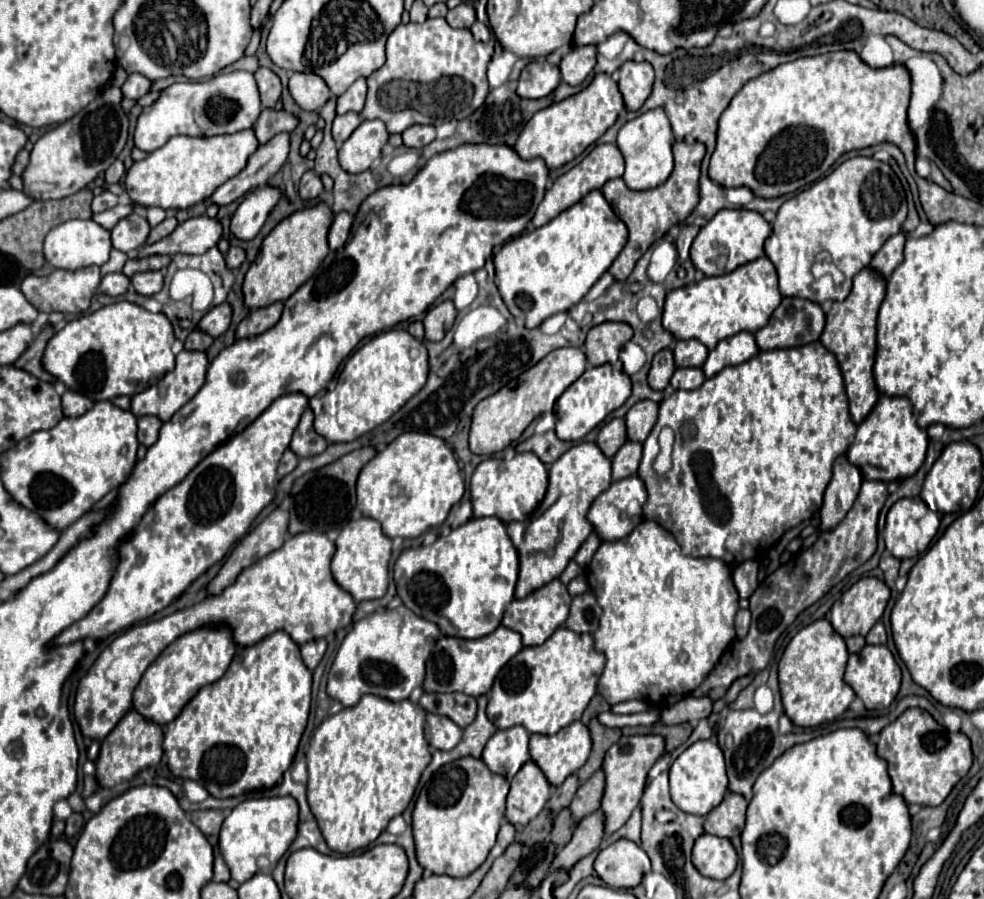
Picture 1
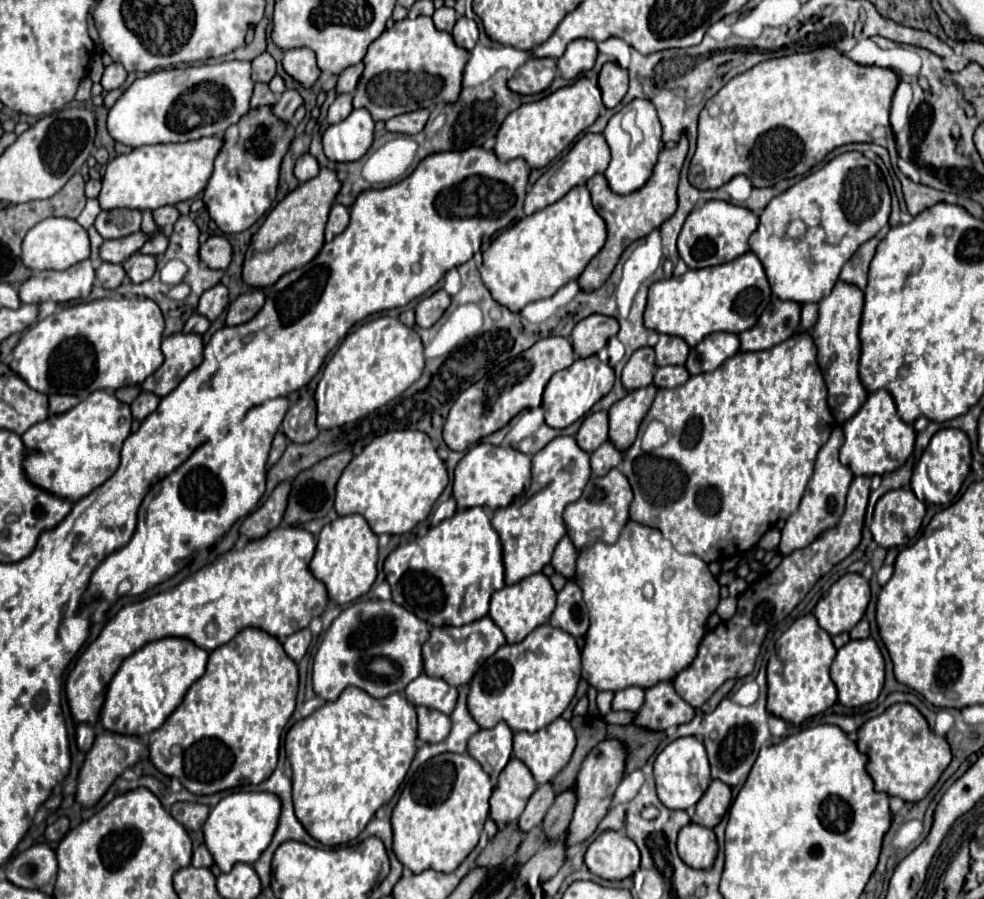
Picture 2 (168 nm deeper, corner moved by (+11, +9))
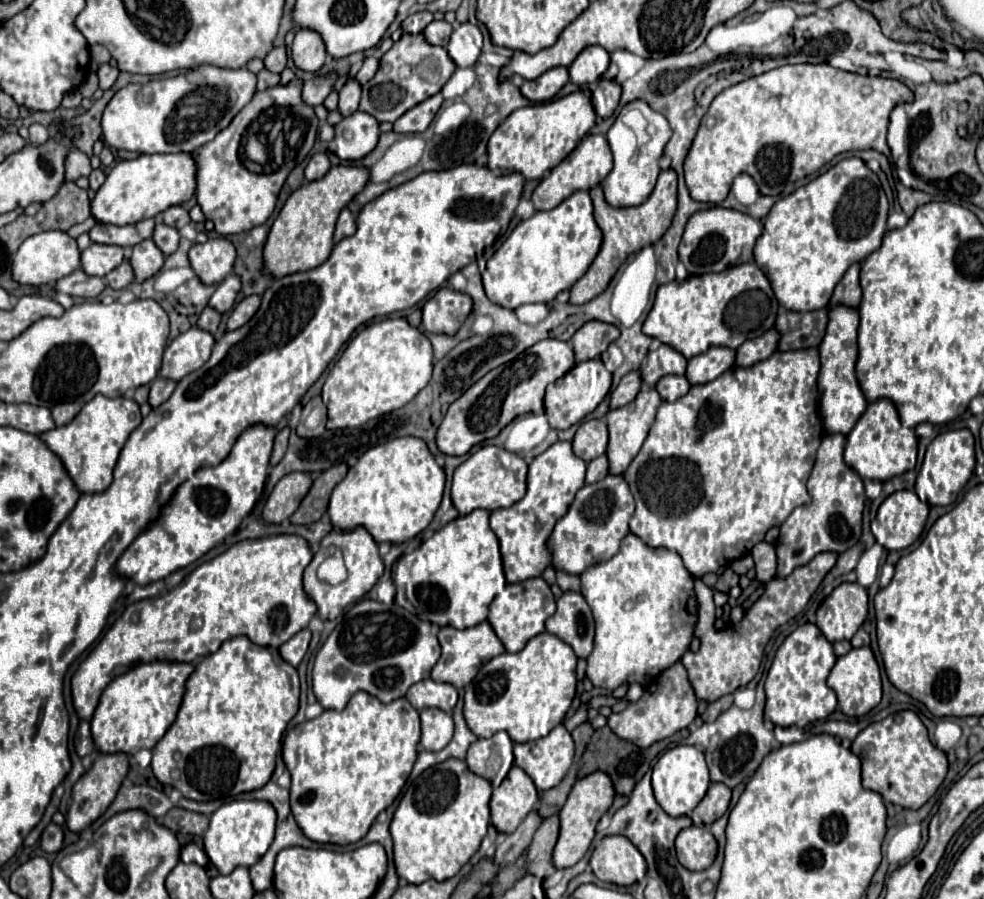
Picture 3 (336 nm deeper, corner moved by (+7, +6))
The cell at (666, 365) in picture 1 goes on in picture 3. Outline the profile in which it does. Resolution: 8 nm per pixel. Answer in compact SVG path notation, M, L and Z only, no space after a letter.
M629 371L621 379L617 389L611 393L611 409L617 409L617 407L623 407L623 405L631 403L637 397L637 393L641 391L641 387L643 387L641 371Z

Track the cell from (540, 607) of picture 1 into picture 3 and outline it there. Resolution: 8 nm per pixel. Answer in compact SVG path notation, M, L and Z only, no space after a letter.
M535 577L535 579L515 583L515 585L507 585L505 591L493 599L487 621L495 629L497 637L503 641L505 649L515 653L515 651L521 651L531 637L545 631L545 621L553 613L555 613L555 597L553 597L549 585L545 583L545 579Z

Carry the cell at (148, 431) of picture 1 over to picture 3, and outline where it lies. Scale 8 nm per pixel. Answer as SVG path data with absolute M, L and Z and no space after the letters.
M157 377L153 383L151 383L151 391L149 391L149 405L155 409L159 407L161 403L165 403L171 393L175 391L175 381L167 381L167 379L161 379Z

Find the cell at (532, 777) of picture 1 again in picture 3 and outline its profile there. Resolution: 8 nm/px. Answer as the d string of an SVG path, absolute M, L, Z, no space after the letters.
M513 765L511 773L507 773L507 781L493 789L491 823L497 831L513 833L525 815L537 807L537 799L539 793L531 777Z

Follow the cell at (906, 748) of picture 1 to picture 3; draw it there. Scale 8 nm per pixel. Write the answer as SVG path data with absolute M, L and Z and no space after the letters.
M899 711L879 723L871 723L857 735L851 751L863 763L863 787L881 793L887 803L895 803L905 809L923 807L939 789L949 769L947 755L929 741L925 725L913 711Z

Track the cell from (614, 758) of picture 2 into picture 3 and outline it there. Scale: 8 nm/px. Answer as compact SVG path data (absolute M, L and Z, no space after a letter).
M595 771L595 773L579 779L573 785L567 803L563 805L563 809L559 813L561 833L559 833L559 841L555 845L555 853L553 853L555 867L571 867L587 853L587 849L595 837L595 827L597 827L599 819L603 817L603 813L611 807L613 797L615 797L615 787L613 787L611 777L605 771Z

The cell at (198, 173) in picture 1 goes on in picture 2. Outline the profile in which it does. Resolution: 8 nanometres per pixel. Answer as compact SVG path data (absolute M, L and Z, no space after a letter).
M199 138L183 144L153 144L131 150L129 154L113 158L103 176L99 204L103 210L131 208L131 210L157 210L167 204L177 204L195 198L209 182L213 160L223 146L221 138Z

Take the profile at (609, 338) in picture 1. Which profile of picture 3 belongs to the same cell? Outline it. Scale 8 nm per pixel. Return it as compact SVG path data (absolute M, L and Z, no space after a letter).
M603 321L585 323L571 337L575 349L575 361L589 361L599 357L617 337L619 337L619 329L611 323L603 323Z

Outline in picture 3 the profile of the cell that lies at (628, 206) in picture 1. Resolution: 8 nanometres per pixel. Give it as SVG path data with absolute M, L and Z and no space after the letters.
M665 169L659 173L657 185L653 189L653 193L647 197L647 201L643 201L637 207L613 207L607 203L601 185L593 187L591 191L591 199L593 199L593 207L595 207L595 221L603 231L603 245L599 255L595 257L595 261L591 263L589 271L573 285L571 289L571 303L575 305L583 305L587 301L591 301L593 297L597 297L599 293L605 291L605 287L609 285L611 277L617 273L617 269L621 267L621 263L625 261L627 255L653 245L671 225L675 209L677 209L677 173L675 169Z

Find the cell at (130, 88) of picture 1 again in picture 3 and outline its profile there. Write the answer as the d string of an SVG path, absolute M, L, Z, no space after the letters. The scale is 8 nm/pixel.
M101 65L99 67L99 89L107 91L113 87L113 83L117 81L119 77L119 69L117 67L111 67L111 65Z

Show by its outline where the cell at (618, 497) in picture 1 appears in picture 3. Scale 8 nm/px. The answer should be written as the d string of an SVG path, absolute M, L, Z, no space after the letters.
M607 475L603 481L579 489L569 511L557 521L551 533L549 549L553 551L553 567L565 573L581 575L587 565L613 557L619 551L621 539L629 533L629 519L633 511L635 501L621 475Z

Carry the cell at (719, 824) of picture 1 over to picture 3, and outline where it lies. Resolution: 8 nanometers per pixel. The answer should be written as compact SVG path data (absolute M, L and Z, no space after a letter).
M711 783L703 801L691 813L696 826L713 825L727 809L731 801L731 789L723 783Z

